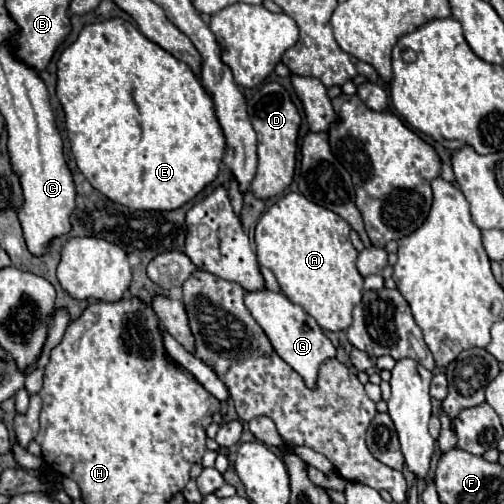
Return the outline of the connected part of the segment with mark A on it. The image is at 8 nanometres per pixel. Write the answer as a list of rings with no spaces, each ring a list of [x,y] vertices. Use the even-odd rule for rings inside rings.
[[[287,193],[281,197],[273,207],[265,211],[259,219],[255,229],[255,243],[257,243],[257,261],[259,265],[273,271],[281,291],[293,301],[299,303],[323,329],[329,331],[343,331],[353,321],[353,307],[361,303],[363,297],[363,277],[359,275],[357,263],[357,249],[349,239],[349,223],[335,215],[333,211],[305,199],[301,193]]]

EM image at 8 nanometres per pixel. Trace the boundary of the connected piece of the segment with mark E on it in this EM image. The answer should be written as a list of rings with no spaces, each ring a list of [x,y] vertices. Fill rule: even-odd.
[[[121,17],[85,25],[83,31],[79,33],[77,41],[71,43],[61,53],[61,57],[57,61],[57,99],[59,99],[61,107],[65,109],[67,137],[71,141],[71,151],[75,155],[77,167],[81,169],[81,173],[87,177],[87,181],[97,191],[101,191],[115,203],[123,203],[125,207],[141,209],[141,211],[171,211],[175,207],[181,207],[183,203],[191,201],[199,191],[203,191],[209,183],[213,183],[213,179],[219,173],[219,163],[223,161],[223,155],[225,155],[225,139],[223,139],[223,131],[215,119],[211,97],[203,89],[201,81],[195,77],[195,73],[189,69],[189,65],[175,59],[171,53],[161,49],[157,43],[149,41],[133,23],[129,23]]]

